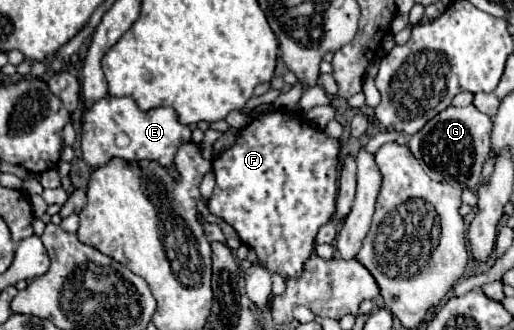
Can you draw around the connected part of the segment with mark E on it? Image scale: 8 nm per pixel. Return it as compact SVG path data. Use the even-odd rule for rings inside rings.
M107 95L107 97L95 101L91 107L83 109L81 151L83 151L83 159L91 167L105 165L111 157L121 157L125 161L151 159L151 161L159 161L161 165L167 165L167 169L171 169L171 173L177 177L177 173L173 171L173 157L175 157L179 145L187 143L187 141L191 141L191 129L187 125L181 125L177 121L177 117L175 117L175 111L167 109L167 107L157 107L157 109L151 109L151 111L141 111L131 97L111 97L111 95Z

